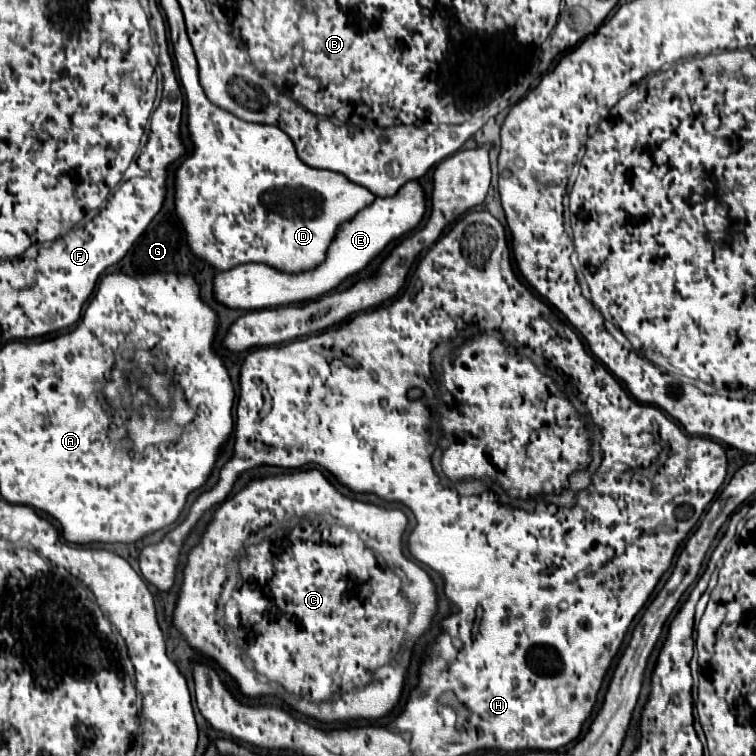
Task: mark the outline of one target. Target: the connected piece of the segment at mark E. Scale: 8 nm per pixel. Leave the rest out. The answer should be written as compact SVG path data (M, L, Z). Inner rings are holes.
M407 182L395 196L375 198L375 202L347 224L341 224L333 244L329 244L329 252L325 254L325 264L309 272L299 272L297 276L289 276L289 272L277 272L267 264L241 264L237 268L217 272L215 276L215 298L229 306L241 310L259 310L259 308L275 308L289 304L305 304L323 294L329 294L337 288L345 278L361 272L375 256L383 252L383 248L411 232L425 214L425 194L419 182Z

